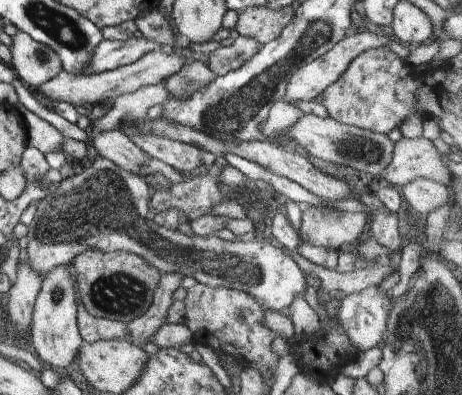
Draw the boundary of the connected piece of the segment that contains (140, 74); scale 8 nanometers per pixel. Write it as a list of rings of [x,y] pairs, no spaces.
[[[166,18],[170,28],[172,28],[172,34],[174,34],[174,45],[172,46],[171,54],[164,54],[158,48],[154,51],[143,54],[138,60],[109,70],[102,72],[102,74],[83,74],[76,75],[68,72],[60,71],[54,78],[47,80],[44,84],[38,86],[38,89],[34,91],[34,94],[42,102],[50,104],[51,102],[65,102],[70,103],[72,106],[82,106],[82,104],[96,105],[101,100],[111,99],[114,100],[117,96],[123,94],[130,94],[138,88],[146,88],[146,86],[152,86],[158,81],[162,81],[168,76],[176,74],[180,70],[180,66],[187,60],[186,56],[180,56],[180,45],[178,44],[180,34],[176,32],[176,26],[171,18]]]

